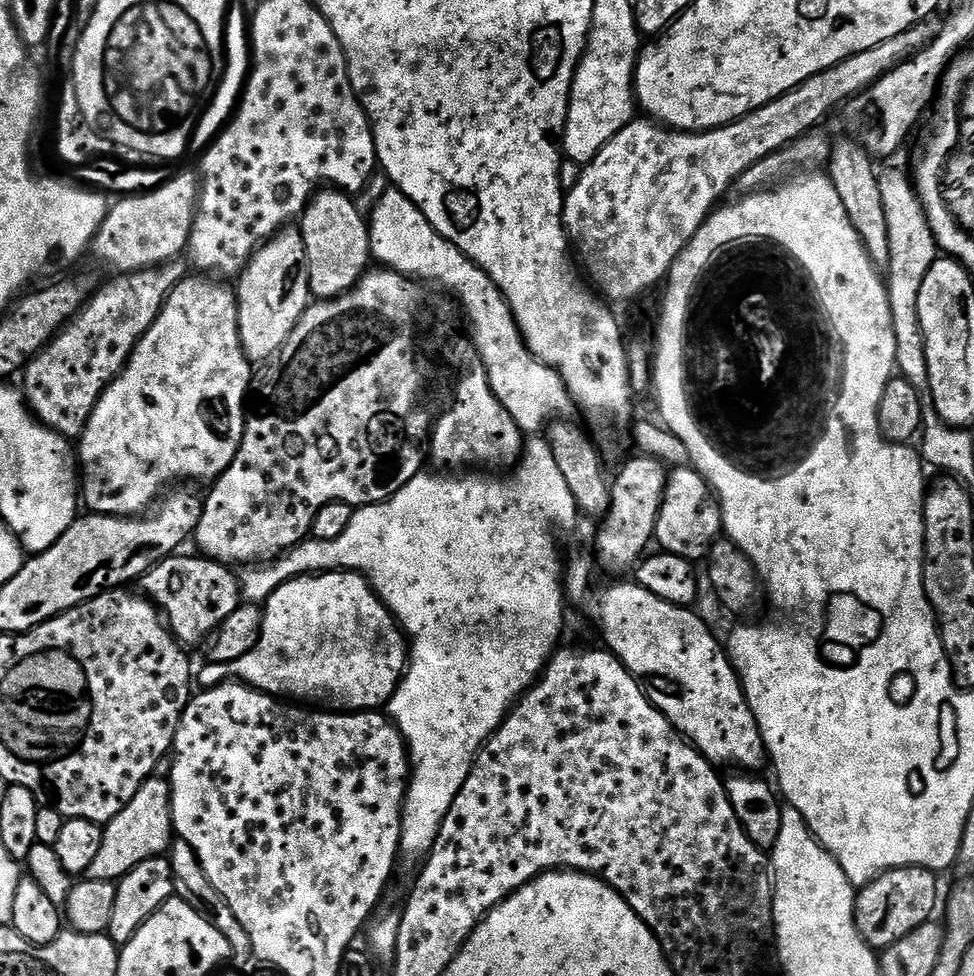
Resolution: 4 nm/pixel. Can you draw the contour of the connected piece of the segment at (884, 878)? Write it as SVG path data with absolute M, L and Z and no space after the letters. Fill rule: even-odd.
M891 868L856 893L856 925L873 950L889 948L910 930L929 923L936 908L937 873L930 868Z

